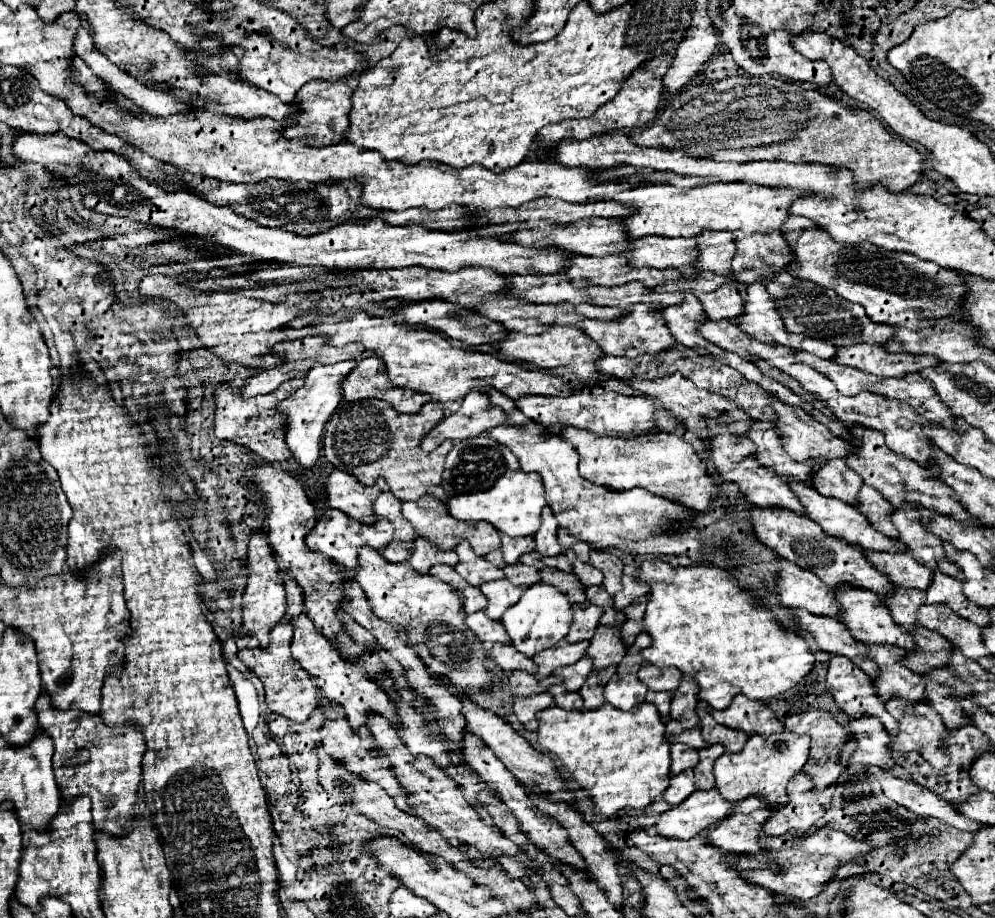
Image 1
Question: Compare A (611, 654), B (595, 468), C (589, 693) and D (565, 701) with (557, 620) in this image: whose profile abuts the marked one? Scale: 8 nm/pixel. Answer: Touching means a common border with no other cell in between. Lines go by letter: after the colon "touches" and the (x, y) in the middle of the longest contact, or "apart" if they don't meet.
A: apart
B: apart
C: apart
D: apart

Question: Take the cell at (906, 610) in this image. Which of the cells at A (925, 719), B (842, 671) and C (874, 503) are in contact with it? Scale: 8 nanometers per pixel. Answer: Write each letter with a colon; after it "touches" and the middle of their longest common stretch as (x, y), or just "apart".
A: apart
B: apart
C: apart

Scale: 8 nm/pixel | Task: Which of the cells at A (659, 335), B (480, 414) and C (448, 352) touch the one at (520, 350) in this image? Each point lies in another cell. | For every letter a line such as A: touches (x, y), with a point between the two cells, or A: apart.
A: touches (590, 338)
B: apart
C: touches (523, 364)

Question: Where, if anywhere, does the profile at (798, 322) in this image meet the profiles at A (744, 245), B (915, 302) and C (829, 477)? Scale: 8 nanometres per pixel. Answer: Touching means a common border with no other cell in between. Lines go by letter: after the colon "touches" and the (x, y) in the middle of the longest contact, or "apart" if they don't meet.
A: touches (774, 274)
B: touches (842, 297)
C: apart

